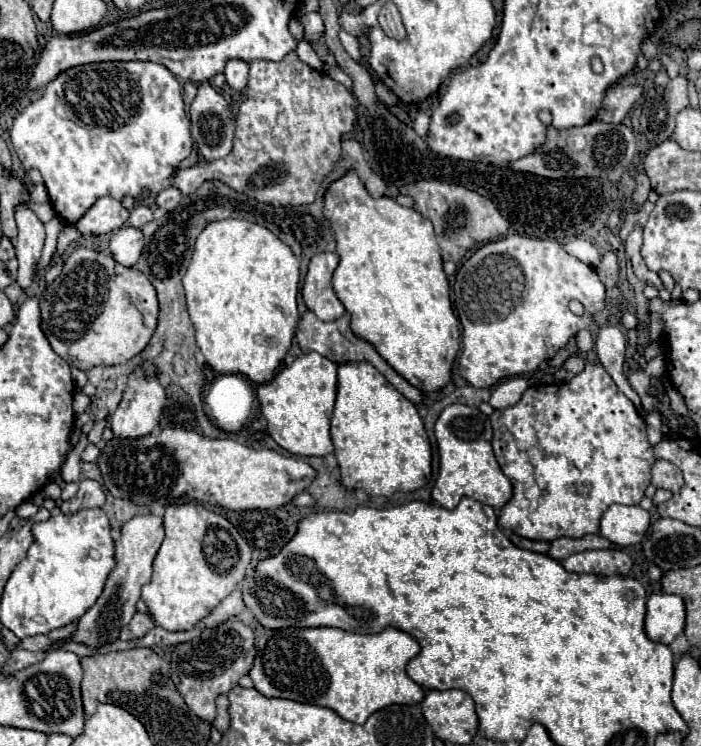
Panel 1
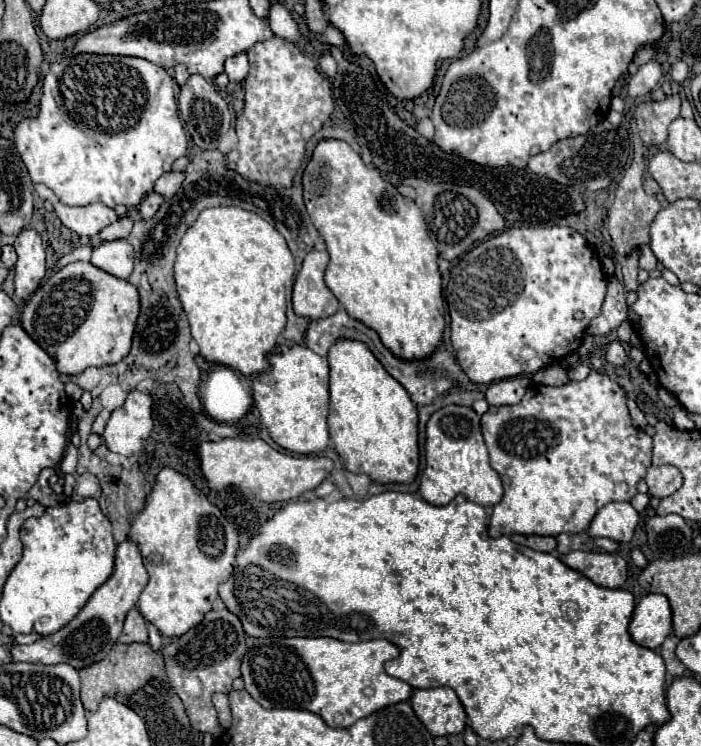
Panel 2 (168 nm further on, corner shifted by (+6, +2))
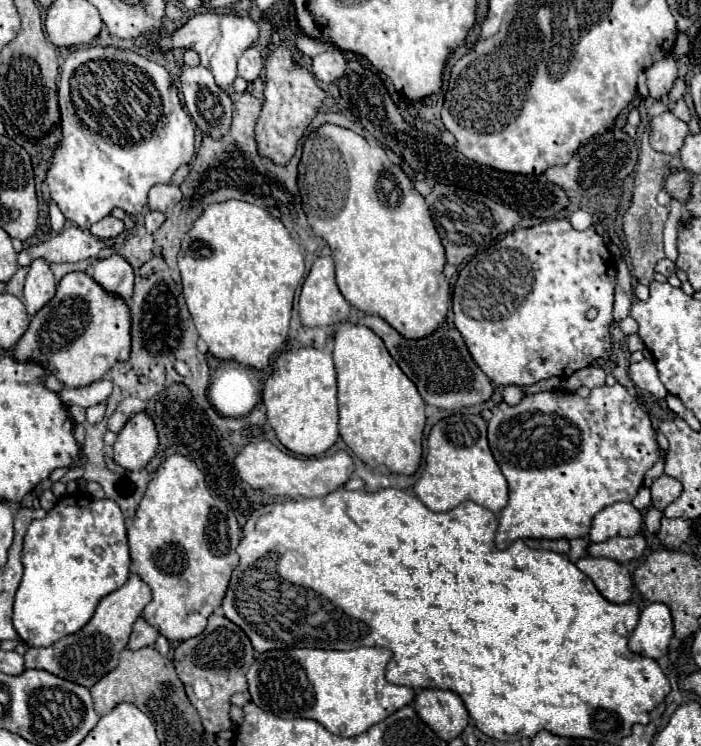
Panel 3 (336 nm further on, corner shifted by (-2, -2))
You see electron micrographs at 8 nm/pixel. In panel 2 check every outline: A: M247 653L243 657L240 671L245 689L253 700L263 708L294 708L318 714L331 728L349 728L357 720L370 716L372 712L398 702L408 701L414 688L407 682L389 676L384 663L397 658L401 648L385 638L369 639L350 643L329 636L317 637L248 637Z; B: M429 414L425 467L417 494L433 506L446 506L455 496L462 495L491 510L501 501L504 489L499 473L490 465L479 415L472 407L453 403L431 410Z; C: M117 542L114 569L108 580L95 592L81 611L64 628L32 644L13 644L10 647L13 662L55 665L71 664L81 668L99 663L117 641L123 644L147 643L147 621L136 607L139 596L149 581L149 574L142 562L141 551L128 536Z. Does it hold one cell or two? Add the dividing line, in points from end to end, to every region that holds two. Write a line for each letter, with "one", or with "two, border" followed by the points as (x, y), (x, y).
A: one
B: one
C: two, border (135, 607), (124, 617), (118, 640)

